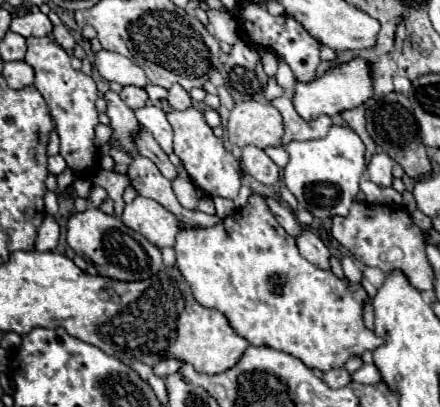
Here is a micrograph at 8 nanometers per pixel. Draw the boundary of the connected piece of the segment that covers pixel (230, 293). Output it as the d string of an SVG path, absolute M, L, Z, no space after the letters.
M252 194L242 210L236 210L212 228L184 228L176 236L174 252L176 268L190 284L194 300L204 308L220 310L228 318L232 330L254 346L286 352L306 366L326 372L334 366L344 366L350 356L362 356L366 350L376 350L376 346L384 342L384 338L376 338L362 322L364 288L360 284L348 284L330 270L320 270L302 258L296 240L276 222L266 200L258 194Z

